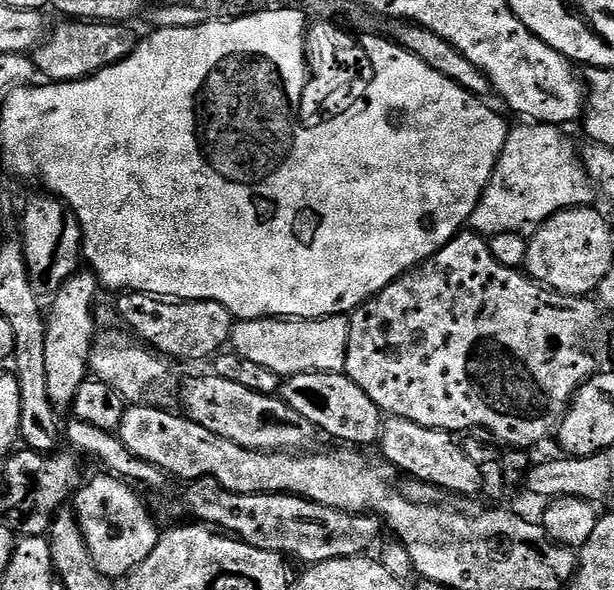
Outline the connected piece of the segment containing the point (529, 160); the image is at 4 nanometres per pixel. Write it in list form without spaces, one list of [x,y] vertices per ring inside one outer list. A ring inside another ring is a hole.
[[[520,123],[506,139],[506,147],[496,161],[490,183],[472,213],[471,228],[485,238],[503,232],[535,231],[564,209],[582,209],[598,197],[578,149],[572,146],[563,128],[539,123]]]

